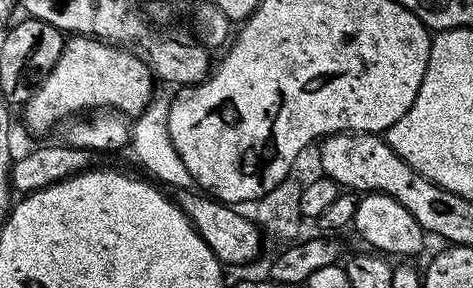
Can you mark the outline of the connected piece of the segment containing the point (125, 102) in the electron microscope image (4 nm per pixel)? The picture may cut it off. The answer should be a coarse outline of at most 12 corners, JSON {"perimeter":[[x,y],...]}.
{"perimeter":[[71,35],[21,111],[43,135],[68,117],[151,104],[134,50]]}

